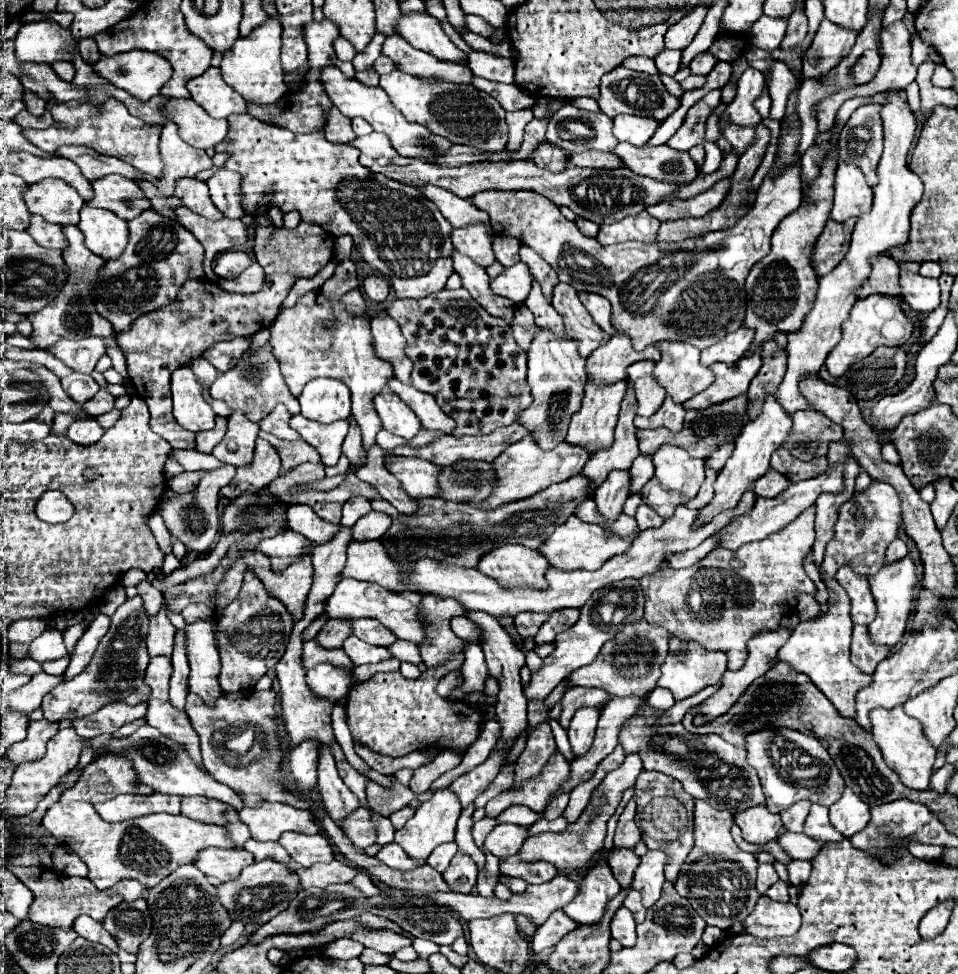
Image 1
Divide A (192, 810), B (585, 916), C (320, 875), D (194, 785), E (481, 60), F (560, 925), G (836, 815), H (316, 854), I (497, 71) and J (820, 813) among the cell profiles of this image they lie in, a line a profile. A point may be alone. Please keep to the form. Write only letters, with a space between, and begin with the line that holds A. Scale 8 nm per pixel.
A
B
C
D
E I
F
G
H
J

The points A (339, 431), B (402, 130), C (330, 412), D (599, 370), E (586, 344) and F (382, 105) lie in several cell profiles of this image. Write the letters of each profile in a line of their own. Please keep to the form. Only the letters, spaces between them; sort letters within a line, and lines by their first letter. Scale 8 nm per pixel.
A
B F
C
D
E

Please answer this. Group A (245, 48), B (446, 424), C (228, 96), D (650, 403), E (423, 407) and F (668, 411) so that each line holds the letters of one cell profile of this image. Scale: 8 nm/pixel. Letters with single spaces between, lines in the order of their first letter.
A
B E
C
D
F

